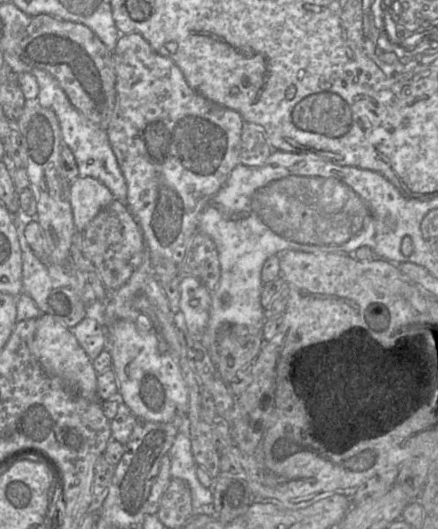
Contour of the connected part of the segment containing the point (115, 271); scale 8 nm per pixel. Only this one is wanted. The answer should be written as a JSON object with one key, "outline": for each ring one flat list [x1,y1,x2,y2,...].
{"outline":[[114,199,93,218,83,232,83,252,96,267,108,292,115,292,128,281,144,259,145,242,125,203]]}

